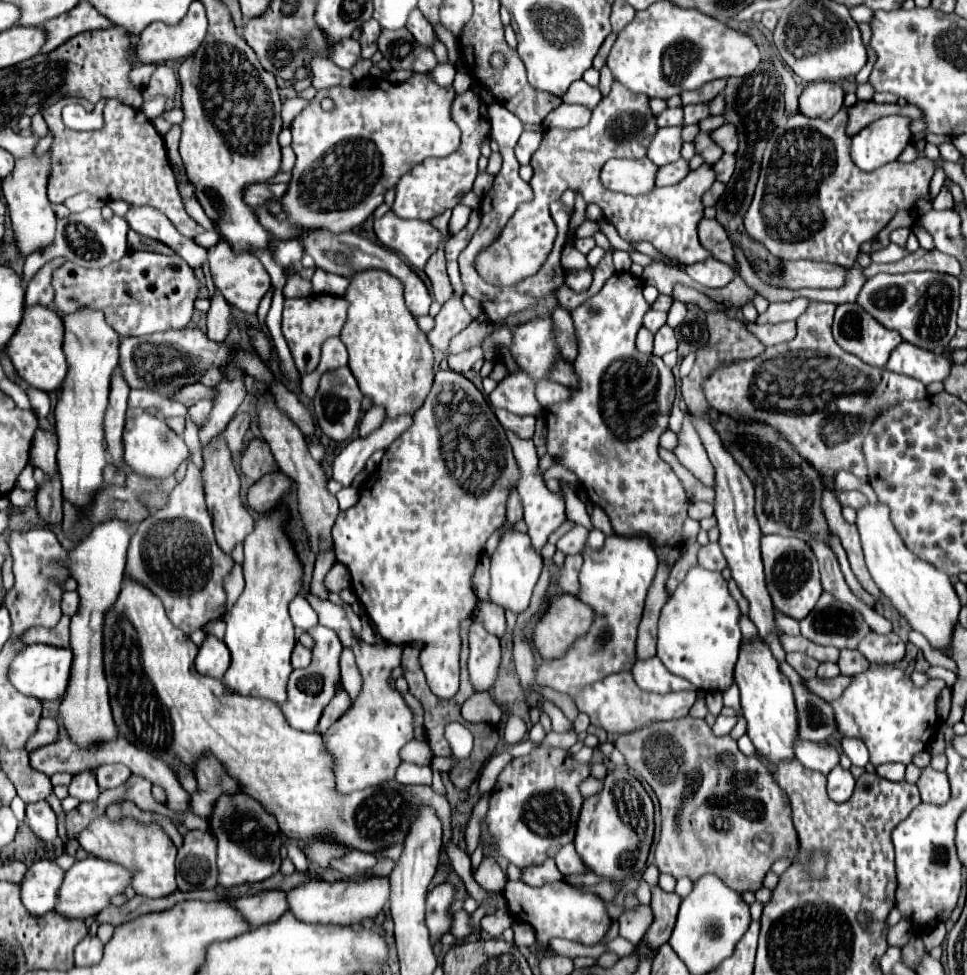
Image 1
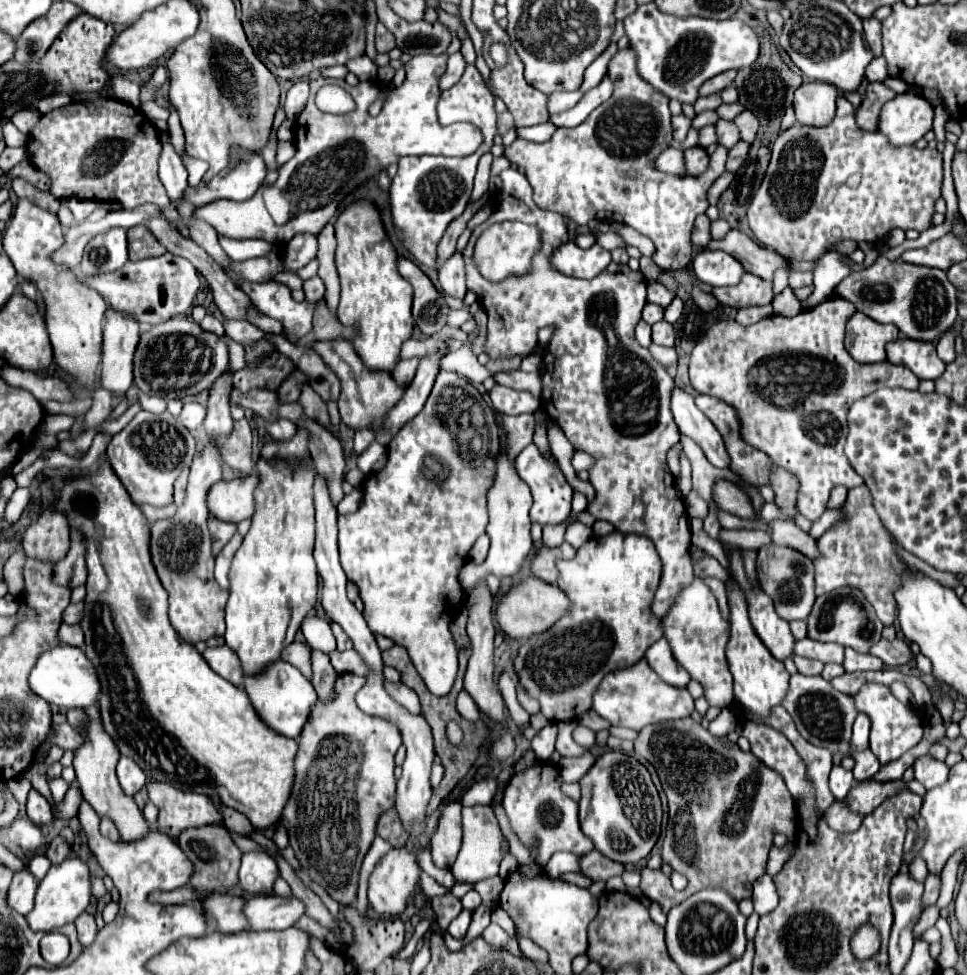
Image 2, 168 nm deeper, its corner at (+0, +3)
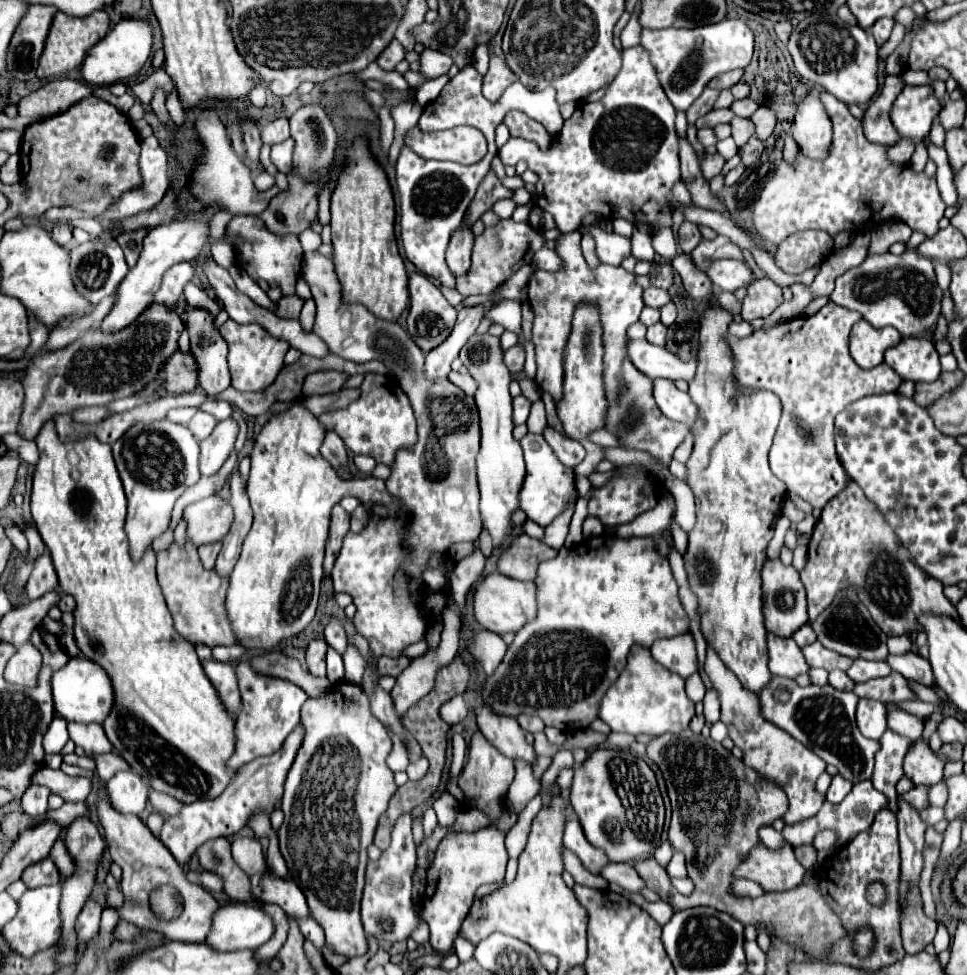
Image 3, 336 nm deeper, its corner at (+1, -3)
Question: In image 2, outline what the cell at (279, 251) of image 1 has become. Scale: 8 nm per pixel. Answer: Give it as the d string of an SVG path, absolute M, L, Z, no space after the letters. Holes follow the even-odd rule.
M222 238L220 246L232 260L248 260L254 256L266 256L272 250L272 244L264 240L234 240L234 238Z

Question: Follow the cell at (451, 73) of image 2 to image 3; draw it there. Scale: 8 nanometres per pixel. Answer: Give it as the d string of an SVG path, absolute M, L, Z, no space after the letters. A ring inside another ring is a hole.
M443 74L441 78L433 78L433 80L427 80L419 90L417 90L417 102L421 104L421 106L425 106L425 104L429 104L429 102L433 102L437 96L439 96L439 92L443 90L443 86L449 82L449 76L447 74Z

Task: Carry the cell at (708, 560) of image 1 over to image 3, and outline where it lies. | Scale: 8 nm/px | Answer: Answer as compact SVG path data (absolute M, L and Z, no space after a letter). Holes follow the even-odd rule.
M707 646L705 672L707 672L711 684L717 686L719 700L721 700L721 720L729 728L729 738L735 742L735 746L739 746L743 750L745 764L749 764L753 770L761 772L761 776L765 776L767 780L777 782L785 790L785 794L789 798L789 810L783 816L785 824L797 824L797 822L803 822L803 820L815 816L821 810L821 806L825 804L825 794L817 792L815 782L825 772L827 764L815 752L811 752L807 746L803 746L799 740L795 740L785 730L781 730L779 726L775 726L763 718L759 698L749 696L749 692L745 692L745 688L741 688L741 682L737 680L737 676L733 676L733 672L729 672L729 668L721 662L719 654L711 646Z

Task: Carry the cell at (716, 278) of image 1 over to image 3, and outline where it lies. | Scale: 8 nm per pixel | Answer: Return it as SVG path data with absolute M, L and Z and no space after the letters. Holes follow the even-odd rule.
M715 260L705 274L709 276L717 290L727 292L735 292L737 288L749 284L753 278L751 268L739 260Z

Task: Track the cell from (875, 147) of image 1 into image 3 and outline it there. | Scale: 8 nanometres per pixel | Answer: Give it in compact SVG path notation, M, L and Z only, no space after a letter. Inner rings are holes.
M905 86L893 102L889 116L901 138L917 142L929 134L939 110L941 106L933 96L931 86Z

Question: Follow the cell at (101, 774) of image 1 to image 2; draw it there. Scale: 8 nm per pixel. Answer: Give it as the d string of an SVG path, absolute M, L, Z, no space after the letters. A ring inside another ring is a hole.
M122 756L116 766L116 774L126 796L134 796L140 788L146 786L146 774L132 762L132 758Z

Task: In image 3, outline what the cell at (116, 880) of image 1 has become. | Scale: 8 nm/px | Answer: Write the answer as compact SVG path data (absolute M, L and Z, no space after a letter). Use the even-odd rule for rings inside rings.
M61 882L59 884L51 884L51 886L41 886L41 888L27 890L19 898L19 912L17 912L17 916L1 930L1 934L23 956L33 956L35 952L57 944L57 940L61 936L59 902L61 902Z

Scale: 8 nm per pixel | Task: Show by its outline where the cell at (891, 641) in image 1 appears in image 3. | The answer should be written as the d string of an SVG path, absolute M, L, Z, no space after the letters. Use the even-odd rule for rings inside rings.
M905 652L905 654L897 654L897 656L889 654L885 658L885 662L895 672L905 676L907 680L915 680L919 684L933 686L933 672L929 668L929 662L925 658L921 658L919 654L915 654L915 652Z

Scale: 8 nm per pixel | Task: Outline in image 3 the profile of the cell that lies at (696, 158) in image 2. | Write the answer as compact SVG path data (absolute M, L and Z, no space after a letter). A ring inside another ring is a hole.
M715 152L715 154L703 154L701 156L701 172L703 172L703 178L705 180L711 180L713 176L717 176L719 172L721 172L721 168L723 168L723 164L725 164L725 160Z

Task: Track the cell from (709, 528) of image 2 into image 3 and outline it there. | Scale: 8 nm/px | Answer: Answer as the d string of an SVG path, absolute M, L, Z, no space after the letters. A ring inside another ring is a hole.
M715 302L711 304L711 308L703 314L701 318L701 348L699 348L699 366L697 366L697 376L695 380L689 382L689 396L691 400L697 404L699 408L699 422L695 426L695 446L693 446L693 454L687 462L687 482L695 494L695 504L697 504L697 524L695 528L689 532L689 546L687 546L687 554L685 554L685 568L689 572L689 584L691 584L691 590L697 594L699 598L699 614L701 614L701 608L709 608L709 620L705 620L705 616L701 616L701 630L703 630L703 636L709 644L713 644L713 648L717 648L717 654L721 656L721 660L725 662L725 666L739 678L739 682L743 684L745 690L753 692L753 694L761 694L761 690L771 682L771 672L767 668L767 648L765 648L765 616L763 616L763 592L761 592L761 568L767 560L765 556L765 548L769 544L769 540L773 538L773 526L775 526L775 520L777 520L777 510L779 510L779 504L775 504L775 496L783 496L787 494L787 488L781 480L777 480L777 476L773 476L771 468L769 468L769 460L767 460L767 454L769 454L769 448L771 448L771 442L773 442L773 434L777 430L777 424L779 424L779 416L781 416L781 402L777 400L777 396L773 396L773 392L757 392L753 396L743 396L735 384L733 384L733 378L731 378L731 370L733 370L733 360L731 360L731 352L729 352L729 346L725 344L723 340L723 334L727 332L727 326L731 322L731 314L727 310L719 310L715 306Z

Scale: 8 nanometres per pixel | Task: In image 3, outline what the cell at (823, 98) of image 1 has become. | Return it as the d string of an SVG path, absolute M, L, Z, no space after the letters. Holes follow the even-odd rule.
M817 92L807 94L797 104L797 114L791 132L805 156L825 158L825 152L831 144L831 120Z

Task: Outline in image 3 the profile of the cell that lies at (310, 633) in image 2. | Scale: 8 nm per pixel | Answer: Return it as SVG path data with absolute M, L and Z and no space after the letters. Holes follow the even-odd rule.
M329 646L329 650L327 650L327 678L331 684L337 684L337 680L343 680L343 676L345 676L343 658Z

